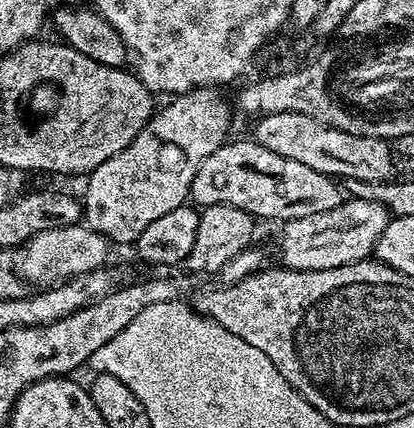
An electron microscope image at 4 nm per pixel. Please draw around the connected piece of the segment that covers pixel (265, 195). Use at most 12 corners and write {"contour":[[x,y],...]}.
{"contour":[[258,142],[199,164],[198,207],[284,224],[331,212],[342,187]]}

